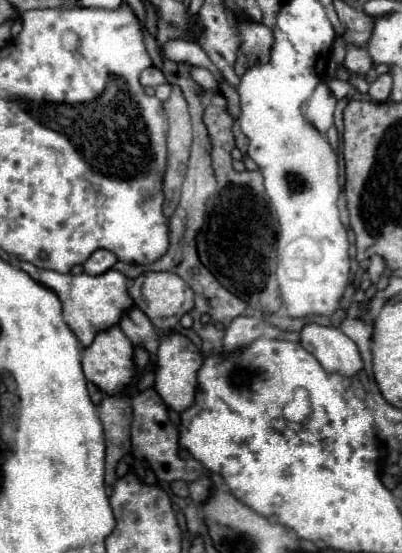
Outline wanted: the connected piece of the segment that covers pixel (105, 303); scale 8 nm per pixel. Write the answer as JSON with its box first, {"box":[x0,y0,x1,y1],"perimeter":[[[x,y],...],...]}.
{"box":[19,263,133,347],"perimeter":[[[21,263],[19,265],[31,279],[35,279],[37,283],[41,283],[43,287],[55,291],[55,295],[61,301],[63,307],[63,321],[65,325],[77,335],[77,339],[81,341],[83,347],[89,347],[95,339],[97,333],[107,331],[109,327],[117,325],[119,319],[123,317],[123,311],[127,311],[127,307],[133,307],[133,299],[127,293],[127,283],[125,283],[125,275],[121,271],[105,271],[103,275],[63,275],[57,271],[47,271],[47,269],[39,269],[31,263]]]}

